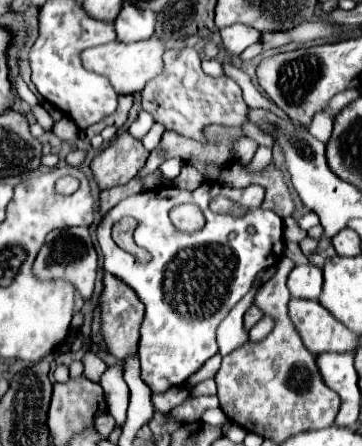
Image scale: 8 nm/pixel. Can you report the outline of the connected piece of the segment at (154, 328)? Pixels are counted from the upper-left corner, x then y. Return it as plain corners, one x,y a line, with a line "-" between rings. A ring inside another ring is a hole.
203,183
195,191
157,187
147,193
123,199
99,223
97,239
105,255
105,271
127,283
145,305
139,359
141,379
151,387
151,391
163,393
173,385
187,383
187,379
217,353
215,335
219,323
253,287
257,273
273,267
283,255
283,221
273,211
263,209
263,197
265,189
259,185
227,189
219,183
-
217,195
225,195
235,205
241,205
245,215
227,217
213,213
209,209
209,201
-
181,203
193,203
205,213
207,223
199,233
185,235
171,227
169,211
-
127,215
139,221
135,229
135,243
153,255
153,259
145,265
133,261
133,257
119,249
111,239
113,225
-
249,227
255,229
253,235
249,233

